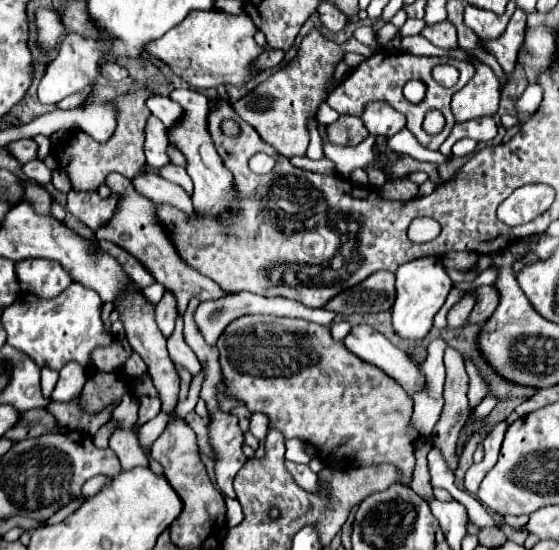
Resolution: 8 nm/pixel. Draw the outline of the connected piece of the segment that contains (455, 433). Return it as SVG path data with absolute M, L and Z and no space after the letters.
M446 348L444 352L444 366L446 366L444 408L442 408L440 420L436 422L432 430L432 446L444 452L444 458L448 460L448 470L456 472L458 468L456 442L470 414L468 374L466 374L462 356L452 348Z

